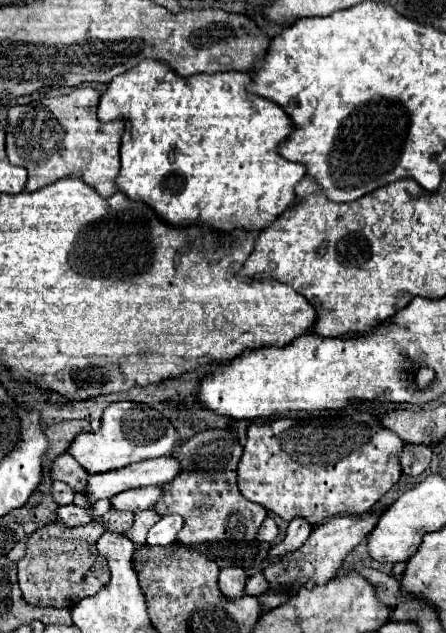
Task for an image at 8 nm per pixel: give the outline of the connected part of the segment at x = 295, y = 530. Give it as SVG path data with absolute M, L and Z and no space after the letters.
M294 518L294 520L290 522L290 526L288 526L286 538L270 550L270 558L278 558L278 556L282 556L282 554L286 554L286 552L292 552L292 550L300 548L300 546L306 542L306 536L310 534L310 530L312 530L312 526L310 526L308 520L304 520L304 518Z

